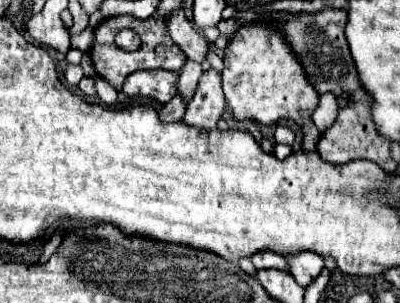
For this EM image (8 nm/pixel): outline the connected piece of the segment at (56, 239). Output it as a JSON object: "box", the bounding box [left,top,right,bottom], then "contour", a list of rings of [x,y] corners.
{"box":[38,233,62,263],"contour":[[[55,233],[44,246],[44,251],[38,261],[38,263],[45,263],[48,261],[50,256],[58,249],[62,242],[62,235],[60,233]]]}

